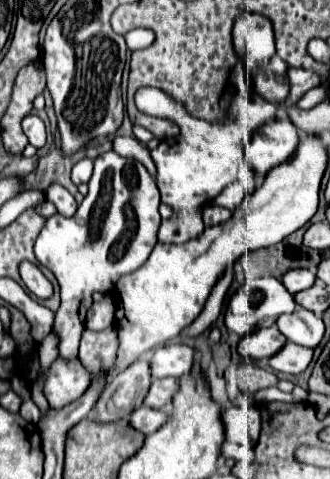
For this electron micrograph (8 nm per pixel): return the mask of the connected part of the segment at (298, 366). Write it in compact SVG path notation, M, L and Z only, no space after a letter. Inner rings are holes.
M286 342L282 350L278 350L274 356L270 356L268 364L274 372L284 374L300 374L308 368L312 360L312 350L304 346L296 346L294 342Z

